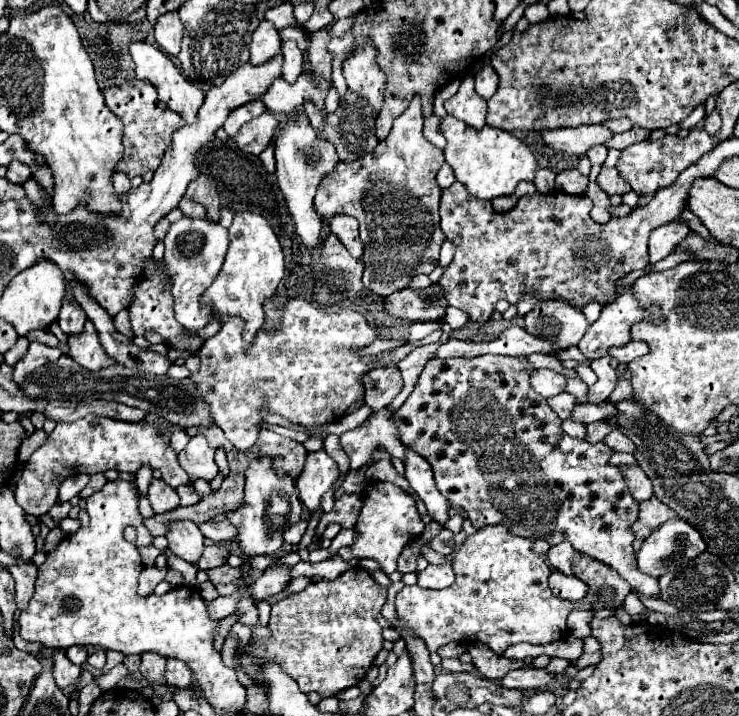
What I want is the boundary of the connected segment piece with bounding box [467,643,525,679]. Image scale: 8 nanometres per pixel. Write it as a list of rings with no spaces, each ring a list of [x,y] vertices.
[[[481,643],[469,645],[467,651],[469,651],[469,655],[473,657],[473,665],[477,667],[479,675],[483,675],[483,677],[487,677],[487,679],[501,679],[501,677],[505,677],[509,671],[525,667],[525,661],[499,657],[499,655],[495,655],[489,647],[485,647],[485,645],[481,645]]]

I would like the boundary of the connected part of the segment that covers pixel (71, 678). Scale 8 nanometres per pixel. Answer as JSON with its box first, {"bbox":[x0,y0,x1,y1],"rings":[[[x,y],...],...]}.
{"bbox":[53,649,81,689],"rings":[[[53,649],[53,677],[55,683],[59,685],[59,689],[67,689],[69,685],[73,685],[79,675],[81,675],[81,667],[73,665],[65,653],[65,649]]]}

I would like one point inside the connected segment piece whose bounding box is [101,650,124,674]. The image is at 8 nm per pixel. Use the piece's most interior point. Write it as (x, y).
(114, 658)

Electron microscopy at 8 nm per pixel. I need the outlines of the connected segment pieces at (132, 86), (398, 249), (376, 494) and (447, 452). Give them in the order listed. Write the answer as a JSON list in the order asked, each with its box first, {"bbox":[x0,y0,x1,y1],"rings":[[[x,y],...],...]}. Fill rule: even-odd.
[{"bbox":[103,79,185,179],"rings":[[[133,79],[133,83],[125,83],[121,87],[111,87],[103,91],[107,107],[123,121],[123,145],[125,145],[125,155],[121,163],[117,165],[117,171],[125,173],[129,179],[135,175],[145,175],[147,171],[155,171],[171,145],[171,133],[179,127],[185,125],[185,121],[171,111],[163,101],[159,101],[157,91],[139,79]]]},{"bbox":[313,95,445,297],"rings":[[[415,95],[411,105],[395,119],[389,137],[381,141],[373,153],[353,163],[339,161],[335,169],[329,175],[325,175],[317,187],[313,207],[321,217],[331,219],[335,215],[345,213],[359,221],[361,241],[365,243],[363,285],[379,297],[387,297],[395,291],[405,289],[413,275],[419,275],[419,273],[429,275],[439,263],[439,251],[445,241],[445,235],[441,233],[441,227],[439,227],[441,189],[435,181],[435,175],[443,163],[445,163],[445,157],[441,149],[437,149],[433,143],[429,143],[423,137],[421,99]]]},{"bbox":[351,483,425,573],"rings":[[[371,483],[363,489],[363,509],[359,521],[355,525],[357,543],[351,545],[357,557],[371,557],[379,561],[385,573],[393,573],[397,569],[397,557],[405,545],[415,541],[423,533],[425,523],[419,517],[415,499],[403,493],[399,487],[391,483]]]},{"bbox":[393,357,657,597],"rings":[[[523,357],[431,359],[413,393],[393,417],[399,439],[429,461],[441,495],[451,505],[463,507],[475,529],[505,525],[513,535],[525,539],[545,539],[549,545],[569,541],[575,551],[613,567],[633,589],[657,597],[657,579],[641,573],[635,563],[631,525],[637,519],[637,503],[629,495],[619,467],[609,465],[611,451],[603,443],[591,445],[563,433],[561,419],[539,393],[533,393],[529,375],[531,367]],[[499,475],[507,475],[501,485]]]}]

